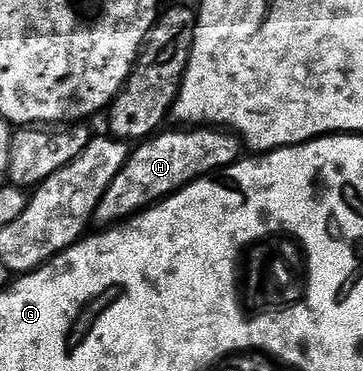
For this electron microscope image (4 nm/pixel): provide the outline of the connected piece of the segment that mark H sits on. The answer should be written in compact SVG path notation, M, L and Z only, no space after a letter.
M175 126L172 129L172 132L160 131L142 141L132 151L125 166L121 166L121 174L117 174L113 182L109 182L109 190L105 190L101 202L97 202L93 217L96 229L114 228L115 225L161 203L165 197L180 192L194 180L222 172L224 168L241 159L240 137L230 130L214 126Z

